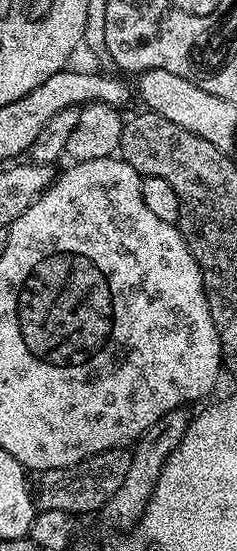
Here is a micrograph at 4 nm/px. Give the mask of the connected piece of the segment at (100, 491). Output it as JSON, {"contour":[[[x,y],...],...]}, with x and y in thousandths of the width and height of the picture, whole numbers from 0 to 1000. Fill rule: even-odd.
{"contour":[[[481,811],[384,826],[304,848],[169,855],[156,862],[165,878],[152,875],[139,884],[148,918],[165,927],[274,924],[274,931],[321,938],[346,938],[363,927],[430,929],[460,902],[511,887],[511,873],[527,873],[527,858],[544,858],[549,835],[549,824],[523,813]]]}

